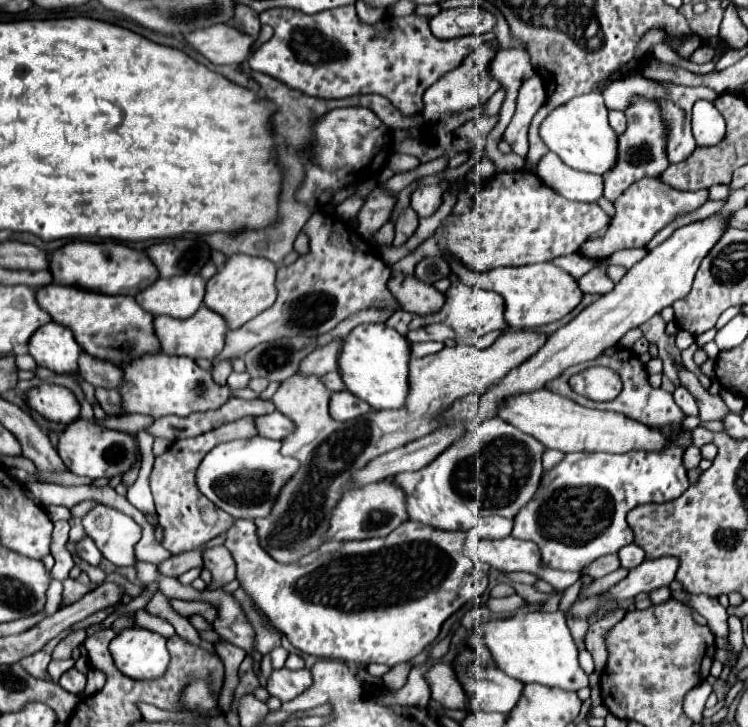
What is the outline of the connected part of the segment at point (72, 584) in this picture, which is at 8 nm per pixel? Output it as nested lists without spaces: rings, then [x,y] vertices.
[[[67,578],[65,582],[63,582],[63,602],[65,604],[71,604],[71,602],[75,602],[75,600],[79,600],[83,594],[87,594],[87,592],[91,592],[93,588],[97,588],[95,584],[91,584],[91,586],[83,586],[83,584],[79,584],[77,580],[73,580],[73,578]]]

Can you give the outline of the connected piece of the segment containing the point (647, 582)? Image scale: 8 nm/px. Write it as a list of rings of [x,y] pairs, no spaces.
[[[663,556],[661,560],[645,560],[643,564],[633,568],[625,580],[609,588],[605,598],[627,600],[635,598],[641,592],[653,592],[655,588],[671,584],[671,580],[675,580],[677,568],[679,560],[673,556]]]

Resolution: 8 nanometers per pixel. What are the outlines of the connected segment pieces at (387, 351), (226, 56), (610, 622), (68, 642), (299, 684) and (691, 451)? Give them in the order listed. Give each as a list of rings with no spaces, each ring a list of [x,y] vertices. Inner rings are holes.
[[[361,324],[355,326],[339,348],[339,374],[345,388],[357,398],[365,400],[373,410],[399,408],[407,398],[407,366],[409,366],[409,342],[387,328],[385,324]]]
[[[217,24],[187,34],[187,42],[213,64],[243,64],[251,54],[255,38],[227,24]]]
[[[615,608],[605,612],[603,618],[599,618],[595,624],[589,626],[589,632],[585,636],[585,646],[591,652],[595,660],[595,672],[601,672],[607,664],[607,648],[605,648],[605,634],[625,616],[625,608]]]
[[[81,628],[81,630],[71,630],[71,632],[57,644],[57,648],[55,648],[55,652],[53,652],[53,658],[55,658],[55,660],[59,660],[59,658],[71,658],[71,652],[85,640],[85,636],[87,636],[85,628]]]
[[[281,668],[271,674],[267,690],[269,690],[269,694],[277,696],[281,702],[289,702],[295,696],[303,694],[309,686],[311,686],[311,672],[307,668],[297,670],[297,672]]]
[[[689,446],[689,448],[685,450],[683,460],[685,460],[685,468],[687,468],[687,470],[691,470],[691,468],[699,466],[699,462],[701,462],[701,452],[699,452],[699,448]]]

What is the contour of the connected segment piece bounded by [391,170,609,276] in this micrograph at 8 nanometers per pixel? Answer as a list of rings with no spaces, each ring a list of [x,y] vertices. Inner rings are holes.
[[[503,172],[487,186],[469,184],[457,200],[447,228],[439,228],[429,240],[391,266],[391,274],[411,276],[419,260],[431,254],[455,252],[471,270],[489,272],[499,266],[525,266],[549,262],[557,256],[573,254],[595,232],[609,224],[609,216],[597,204],[571,202],[551,192],[531,172]]]

